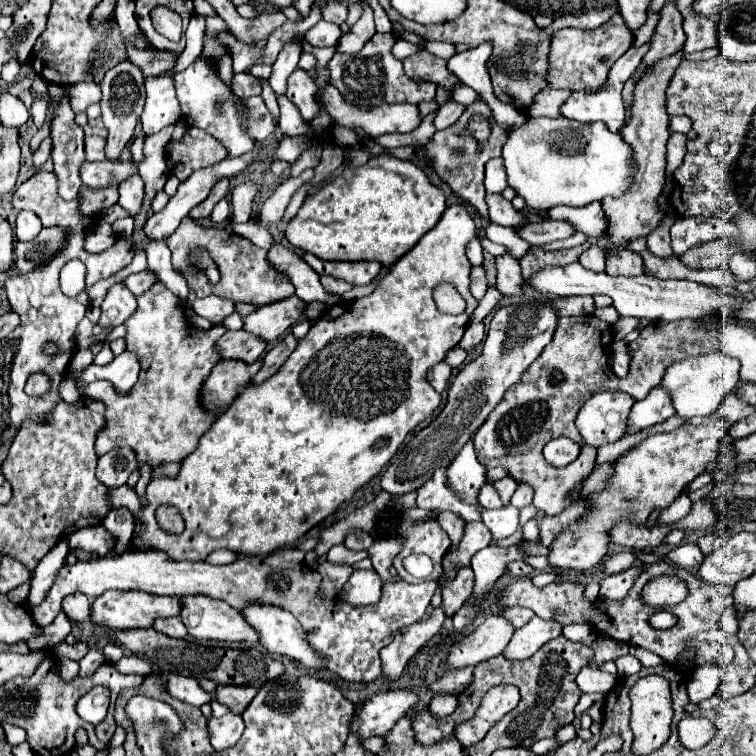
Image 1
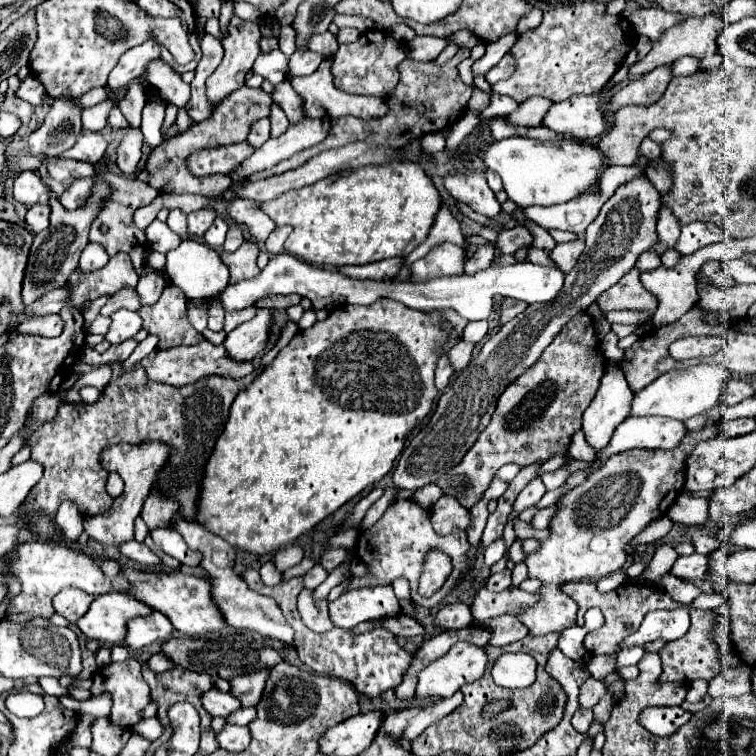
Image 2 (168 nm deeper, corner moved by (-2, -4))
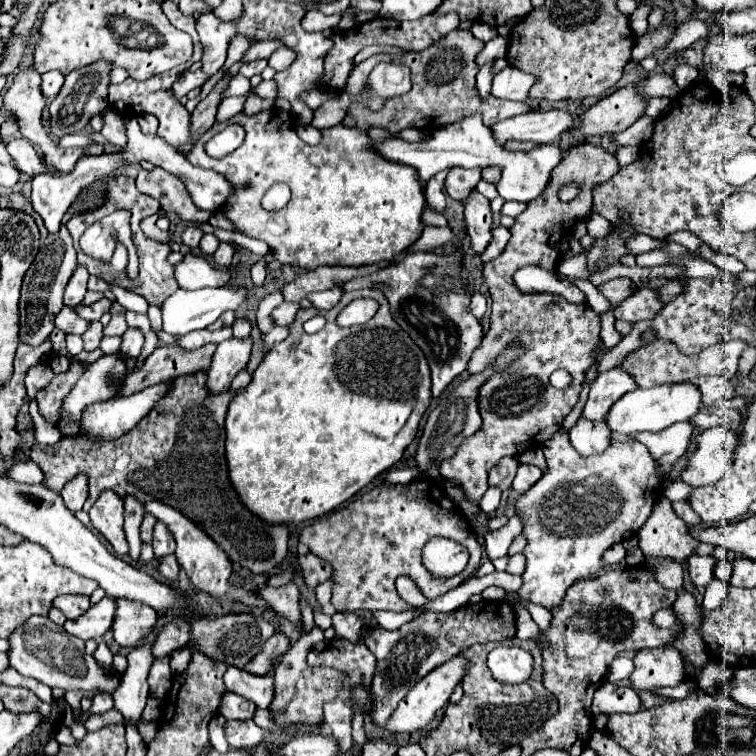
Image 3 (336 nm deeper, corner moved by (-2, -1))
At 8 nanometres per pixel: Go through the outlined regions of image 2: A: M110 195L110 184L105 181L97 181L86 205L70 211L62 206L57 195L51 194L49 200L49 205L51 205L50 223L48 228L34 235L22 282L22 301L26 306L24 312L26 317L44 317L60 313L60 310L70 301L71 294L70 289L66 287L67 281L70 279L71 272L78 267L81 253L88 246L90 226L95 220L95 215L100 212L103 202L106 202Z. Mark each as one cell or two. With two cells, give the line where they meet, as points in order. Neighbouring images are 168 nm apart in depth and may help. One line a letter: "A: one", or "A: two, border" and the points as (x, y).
A: two, border (65, 287), (47, 291), (39, 299), (26, 307)

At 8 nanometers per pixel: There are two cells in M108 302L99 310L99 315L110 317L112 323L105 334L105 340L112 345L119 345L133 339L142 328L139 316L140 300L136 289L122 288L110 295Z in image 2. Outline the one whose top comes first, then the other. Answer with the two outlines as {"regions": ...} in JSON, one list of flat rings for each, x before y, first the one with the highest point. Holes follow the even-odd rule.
{"regions":[[[122,288,110,297,108,302,99,310,100,316,111,317,114,312,120,309,132,310,132,312,140,310,140,300,136,289]],[[120,309,111,315,112,323,105,334,105,340,112,345,119,345,125,340,133,339,142,328,142,319,138,312]]]}

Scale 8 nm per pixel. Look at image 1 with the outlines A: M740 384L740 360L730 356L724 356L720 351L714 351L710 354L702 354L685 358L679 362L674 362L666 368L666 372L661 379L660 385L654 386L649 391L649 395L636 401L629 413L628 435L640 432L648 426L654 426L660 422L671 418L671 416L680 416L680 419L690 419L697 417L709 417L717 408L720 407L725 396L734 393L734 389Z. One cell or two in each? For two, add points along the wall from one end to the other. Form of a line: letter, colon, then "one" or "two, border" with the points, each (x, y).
A: two, border (659, 385), (663, 386), (669, 393), (675, 414)

